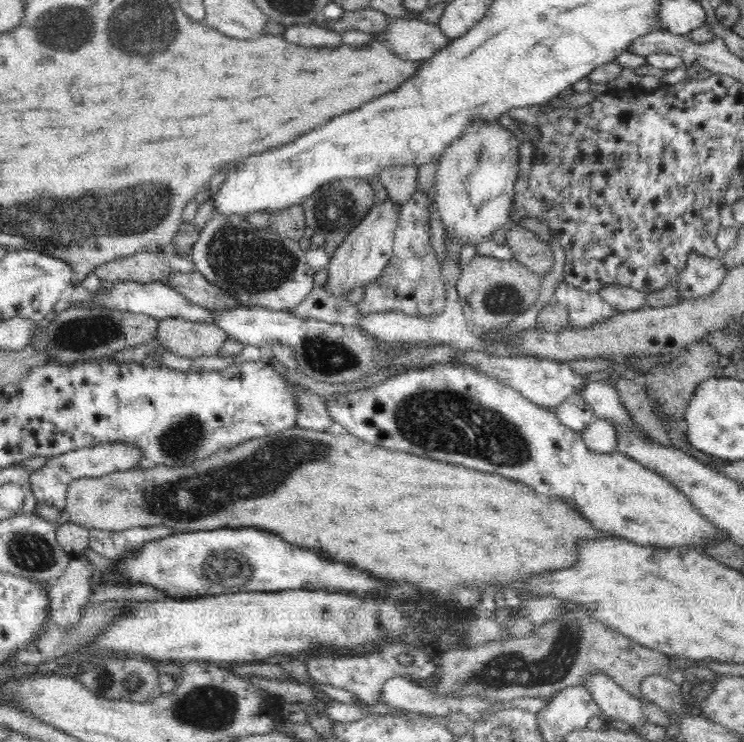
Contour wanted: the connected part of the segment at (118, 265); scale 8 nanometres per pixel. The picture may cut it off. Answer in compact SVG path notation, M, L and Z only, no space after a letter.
M142 251L118 260L96 265L92 271L103 283L114 282L160 282L174 274L174 269L155 251Z

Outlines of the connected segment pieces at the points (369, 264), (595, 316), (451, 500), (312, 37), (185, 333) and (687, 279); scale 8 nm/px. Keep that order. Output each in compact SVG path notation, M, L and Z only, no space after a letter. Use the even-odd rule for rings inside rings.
M390 198L374 204L360 224L342 240L340 246L330 256L326 268L328 279L324 289L328 293L344 299L344 296L356 286L366 286L367 283L382 274L393 253L394 235L398 228L399 207L400 204Z
M565 280L555 288L557 304L569 312L569 328L586 330L602 320L614 316L612 305L605 302L596 292L584 292L580 288L570 286Z
M297 423L288 430L246 440L232 450L222 450L222 452L211 454L195 465L178 465L177 467L147 465L144 469L132 468L99 477L73 480L67 490L65 509L70 514L69 520L74 524L88 529L97 528L110 532L142 528L142 526L164 526L173 528L176 533L218 530L218 528L262 528L262 530L274 532L276 536L284 538L286 542L290 542L294 546L314 550L336 562L352 564L358 570L368 572L384 582L400 582L400 584L406 582L406 584L418 586L424 592L426 590L440 592L442 588L452 588L452 586L468 586L468 588L486 586L484 582L514 582L514 580L526 580L530 574L568 568L570 564L575 563L574 560L578 556L576 548L574 548L576 540L594 540L594 538L614 536L607 532L596 532L570 504L566 504L562 500L552 500L548 496L538 496L538 494L530 492L528 488L524 488L522 484L502 480L500 476L490 476L490 474L482 474L482 472L476 472L470 468L460 468L460 466L452 466L452 464L444 464L444 462L436 462L436 460L426 460L426 458L412 456L406 452L390 452L386 448L372 446L348 432L334 436L330 432L314 432L302 428Z
M306 22L306 24L292 24L286 26L285 32L282 34L288 42L298 44L298 46L324 46L324 48L332 48L343 42L342 35L320 26L315 22Z
M164 318L160 319L160 326L158 326L158 336L154 342L156 346L162 346L168 351L186 358L196 358L201 356L217 355L218 350L225 344L228 336L216 324L188 324L192 328L188 330L174 330L170 326L170 320L178 320L178 324L182 326L180 318Z
M693 253L687 260L686 268L672 278L678 288L679 302L698 300L714 292L722 282L727 268L721 257L706 258Z

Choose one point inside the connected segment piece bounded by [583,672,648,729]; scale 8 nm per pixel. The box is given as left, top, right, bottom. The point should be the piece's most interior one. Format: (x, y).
(615, 703)

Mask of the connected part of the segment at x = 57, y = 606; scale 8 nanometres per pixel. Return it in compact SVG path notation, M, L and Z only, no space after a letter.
M84 554L73 556L63 576L44 583L50 599L49 616L60 628L72 628L80 622L82 610L90 601L96 570Z

